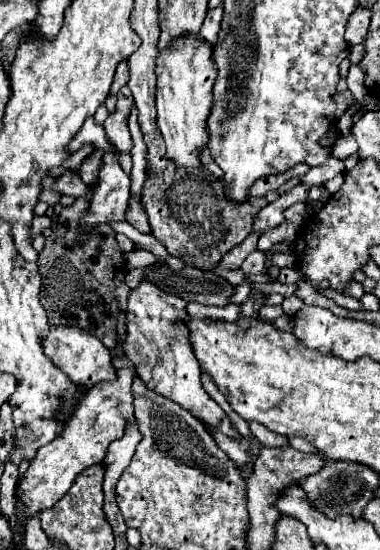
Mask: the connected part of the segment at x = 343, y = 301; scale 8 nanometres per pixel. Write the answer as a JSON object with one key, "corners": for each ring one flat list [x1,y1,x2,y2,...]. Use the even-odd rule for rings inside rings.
{"corners":[[325,289,323,295,329,297,329,299,333,299,341,307,347,307,347,309,353,309,353,311,363,311,363,303,359,303,359,299,355,299,351,295,343,295,343,293,337,293,333,289]]}

